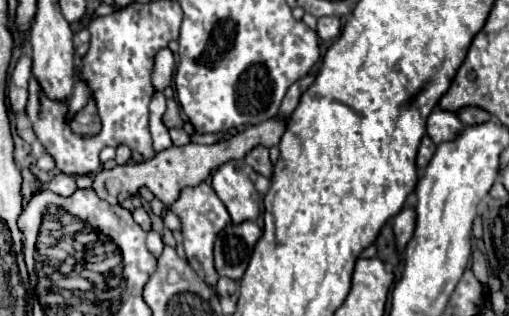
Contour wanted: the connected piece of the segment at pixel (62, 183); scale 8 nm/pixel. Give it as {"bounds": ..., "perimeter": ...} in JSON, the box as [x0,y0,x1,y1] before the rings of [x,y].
{"bounds":[46,173,76,197],"perimeter":[[[58,173],[52,177],[52,183],[48,181],[46,185],[48,189],[52,189],[52,193],[56,195],[62,195],[62,197],[68,197],[76,191],[76,183],[74,183],[74,177],[72,175],[66,175],[66,173]]]}

